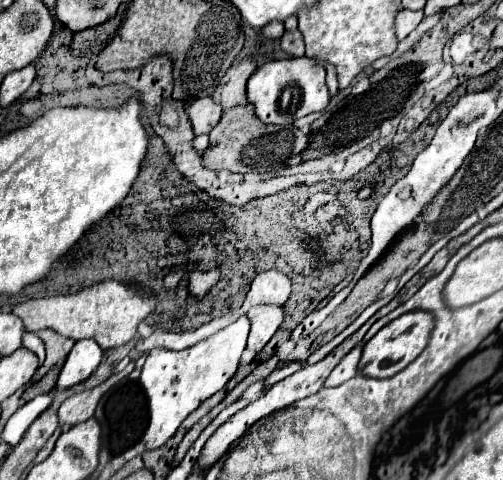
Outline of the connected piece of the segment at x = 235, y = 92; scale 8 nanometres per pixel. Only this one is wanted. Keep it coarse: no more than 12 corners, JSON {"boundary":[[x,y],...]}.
{"boundary":[[253,60],[231,66],[213,92],[223,108],[247,104],[245,84]]}

